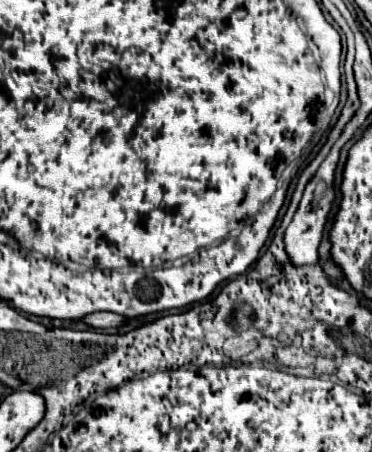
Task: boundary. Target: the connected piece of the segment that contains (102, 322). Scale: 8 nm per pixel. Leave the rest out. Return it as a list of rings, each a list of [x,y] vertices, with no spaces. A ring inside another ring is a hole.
[[[93,313],[83,317],[83,323],[97,327],[97,329],[109,329],[109,327],[119,327],[125,323],[125,317],[115,315],[115,313]]]

